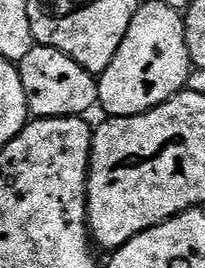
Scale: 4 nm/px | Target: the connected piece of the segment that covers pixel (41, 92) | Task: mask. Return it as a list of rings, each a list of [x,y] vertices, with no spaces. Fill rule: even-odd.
[[[34,45],[26,57],[18,61],[22,93],[26,93],[26,105],[37,120],[61,119],[67,115],[87,116],[87,111],[97,106],[98,79],[91,75],[78,61],[66,57],[58,49]]]

